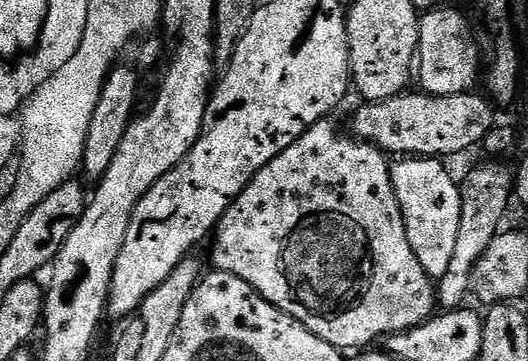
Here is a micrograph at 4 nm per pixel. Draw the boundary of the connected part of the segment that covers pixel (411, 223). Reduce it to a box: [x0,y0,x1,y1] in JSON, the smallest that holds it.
[391,156,462,280]

